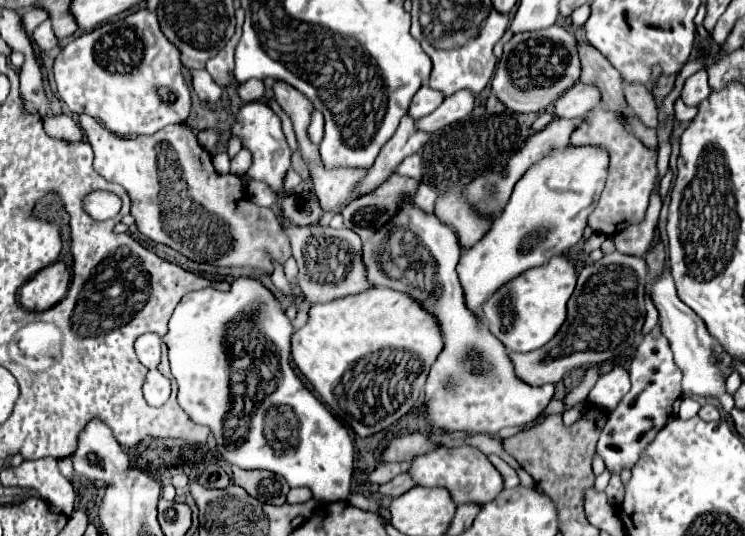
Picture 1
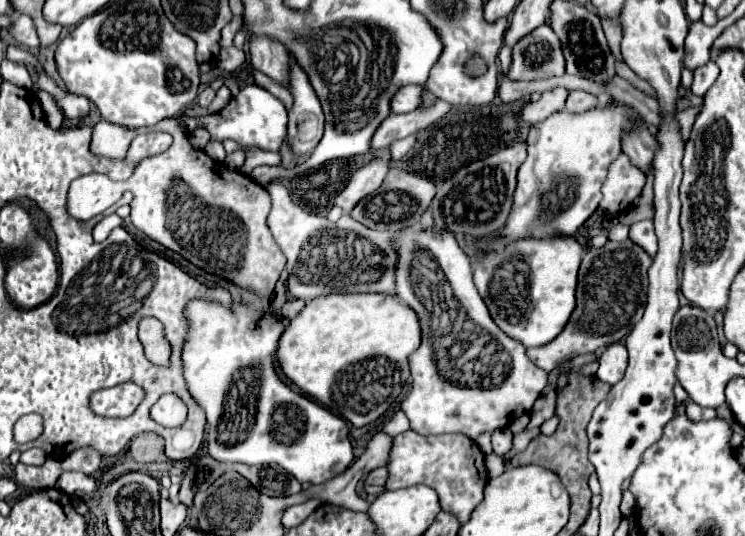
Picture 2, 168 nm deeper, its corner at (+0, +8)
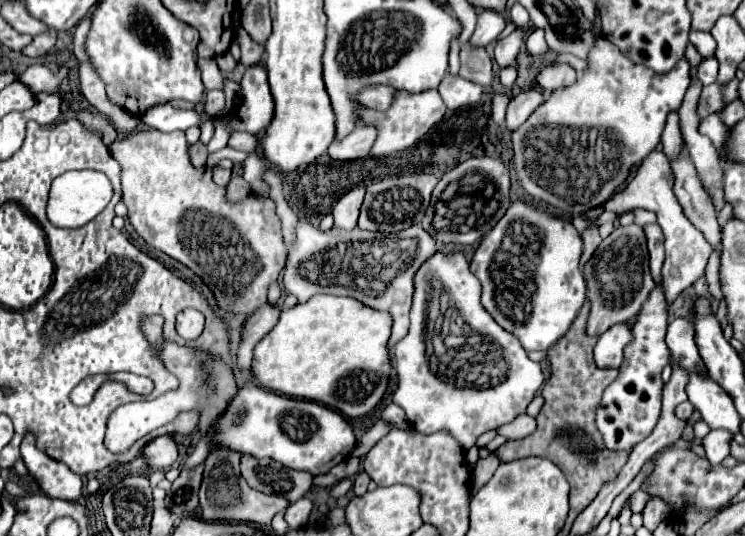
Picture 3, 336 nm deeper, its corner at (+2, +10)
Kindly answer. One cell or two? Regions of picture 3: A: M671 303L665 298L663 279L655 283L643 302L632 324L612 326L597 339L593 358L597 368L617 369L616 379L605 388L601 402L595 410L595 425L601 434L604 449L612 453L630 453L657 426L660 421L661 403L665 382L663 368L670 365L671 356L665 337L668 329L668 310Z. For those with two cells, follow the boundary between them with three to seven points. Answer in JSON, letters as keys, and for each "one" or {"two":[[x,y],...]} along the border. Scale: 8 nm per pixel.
{"A":{"two":[[631,324],[630,332],[632,337],[623,348],[622,360],[617,369]]}}

